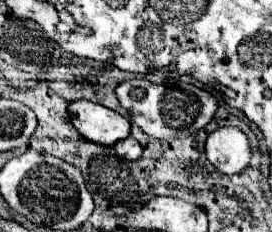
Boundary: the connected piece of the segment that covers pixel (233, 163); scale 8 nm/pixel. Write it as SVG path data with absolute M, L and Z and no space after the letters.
M221 127L209 133L205 141L205 153L209 163L225 175L241 173L251 159L249 139L237 127Z

